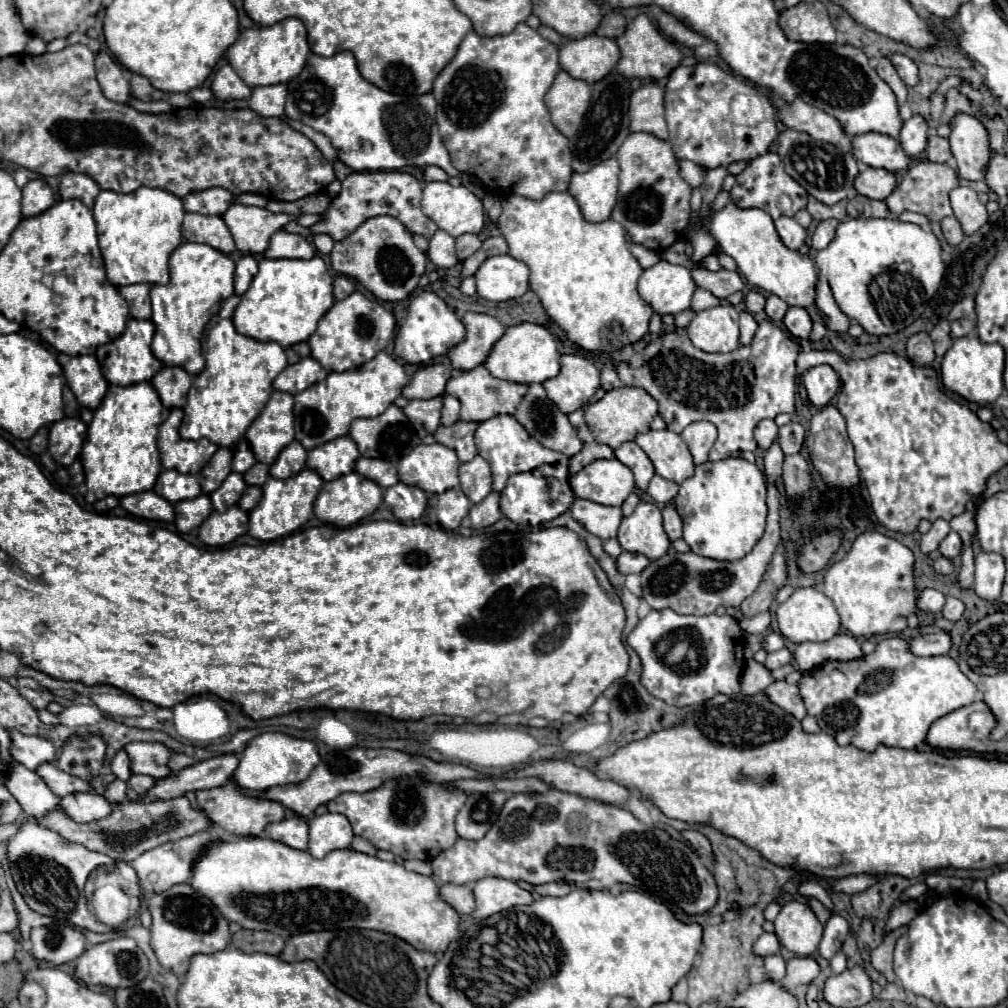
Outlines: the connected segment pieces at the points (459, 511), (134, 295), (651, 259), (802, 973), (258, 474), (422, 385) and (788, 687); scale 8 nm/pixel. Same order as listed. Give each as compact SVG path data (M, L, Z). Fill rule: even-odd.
M454 488L446 490L444 494L434 494L428 506L428 514L434 518L436 524L440 524L444 530L456 530L462 518L468 516L472 504L460 488Z
M132 284L132 286L122 286L120 294L126 298L128 306L130 306L130 316L132 318L140 318L140 320L148 320L152 314L150 308L150 284Z
M632 244L632 246L630 246L630 250L632 250L632 254L636 256L636 260L640 262L640 266L642 266L642 268L650 268L650 266L654 266L654 264L660 260L660 256L658 256L654 250L646 250L644 246Z
M794 956L786 962L786 976L782 984L792 990L800 984L810 984L820 974L820 966L812 956Z
M256 462L246 474L244 474L244 482L246 484L254 484L254 486L262 486L268 478L268 470L270 466L268 464L262 464L262 462Z
M444 364L424 366L424 368L416 370L416 374L410 380L410 384L402 390L402 396L408 398L408 400L436 398L436 396L440 396L444 392L448 378L450 376L448 376Z
M772 682L764 694L770 698L770 702L774 702L776 706L780 706L782 710L786 710L788 714L794 714L794 718L802 720L806 716L806 708L804 702L798 694L798 688L794 684L788 682Z

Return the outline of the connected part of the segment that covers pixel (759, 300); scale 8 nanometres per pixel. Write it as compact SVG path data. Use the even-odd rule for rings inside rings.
M750 290L750 292L746 294L746 298L744 298L746 310L748 310L750 314L762 312L762 310L764 310L764 302L766 302L766 298L764 298L760 292L756 292L756 290Z

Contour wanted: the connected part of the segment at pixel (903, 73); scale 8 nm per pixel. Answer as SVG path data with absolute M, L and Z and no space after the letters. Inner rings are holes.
M892 54L890 60L892 60L894 68L898 70L898 76L904 80L906 86L910 86L910 88L918 86L920 76L918 76L918 66L914 64L914 60L910 60L908 56L902 56L902 54Z

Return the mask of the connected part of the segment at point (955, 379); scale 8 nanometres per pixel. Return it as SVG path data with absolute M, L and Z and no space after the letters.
M964 336L956 338L952 348L944 354L940 376L942 384L948 390L960 394L962 398L976 404L992 404L1004 392L1002 372L1004 372L1004 348L1000 344L984 344L980 342L980 338Z

